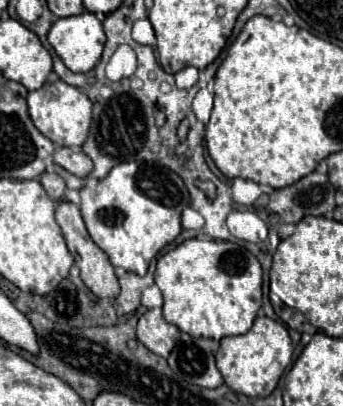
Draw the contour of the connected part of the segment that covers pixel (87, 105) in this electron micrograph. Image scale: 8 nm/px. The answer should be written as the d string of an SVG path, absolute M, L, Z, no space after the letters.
M63 81L45 83L41 89L31 91L27 95L27 107L33 125L57 147L81 147L83 141L87 139L87 131L91 123L91 101L81 89L67 85Z

